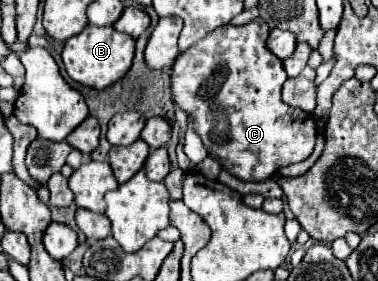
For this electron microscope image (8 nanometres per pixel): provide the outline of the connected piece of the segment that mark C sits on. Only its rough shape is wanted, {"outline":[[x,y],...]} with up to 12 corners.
{"outline":[[222,25],[172,67],[208,155],[242,181],[306,159],[268,25]]}

